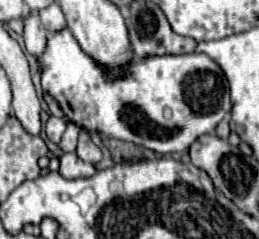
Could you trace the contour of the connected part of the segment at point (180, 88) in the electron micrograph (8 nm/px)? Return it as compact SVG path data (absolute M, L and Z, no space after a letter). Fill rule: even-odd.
M63 29L63 33L53 33L49 37L47 49L43 57L39 57L39 61L43 67L43 89L53 95L53 99L63 109L67 121L91 129L95 133L105 133L107 137L139 143L157 153L187 151L189 145L201 135L213 133L217 123L231 111L229 85L225 73L205 53L147 57L143 61L133 61L125 77L117 81L107 81L103 77L103 69L95 65L95 61L91 61L91 57L87 57L83 49L79 49L79 43L75 41L75 37L71 37L71 31Z

